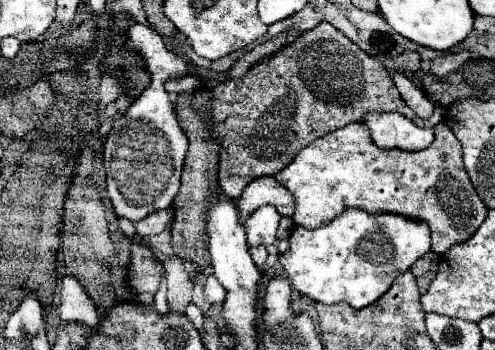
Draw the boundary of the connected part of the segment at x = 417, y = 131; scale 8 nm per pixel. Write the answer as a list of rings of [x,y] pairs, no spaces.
[[[369,112],[361,120],[379,148],[397,148],[405,152],[417,152],[429,148],[435,132],[433,128],[419,128],[397,112]]]

